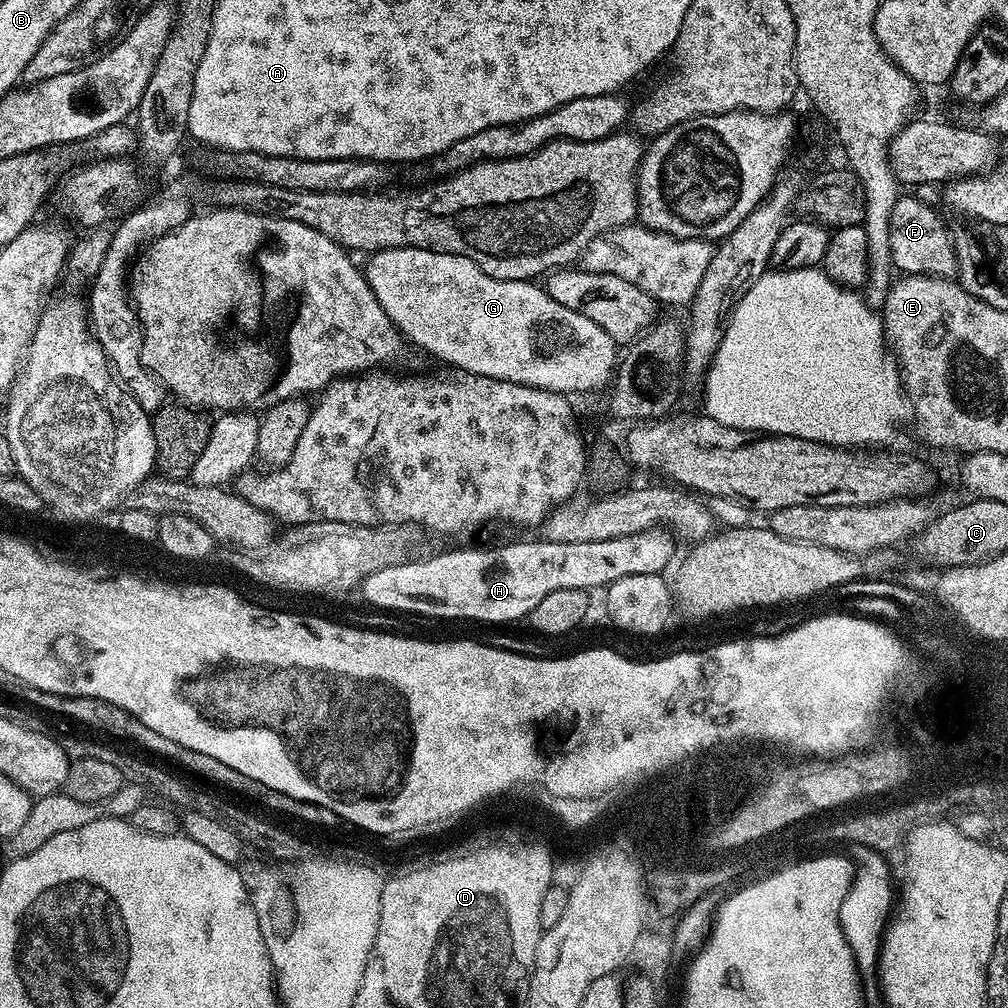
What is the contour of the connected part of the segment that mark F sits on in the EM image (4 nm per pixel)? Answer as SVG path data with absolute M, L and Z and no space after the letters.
M904 194L899 197L890 214L889 228L893 262L901 273L909 276L945 278L957 275L956 251L952 245L952 233L945 217L939 211L937 212L926 201L919 200L916 196Z

